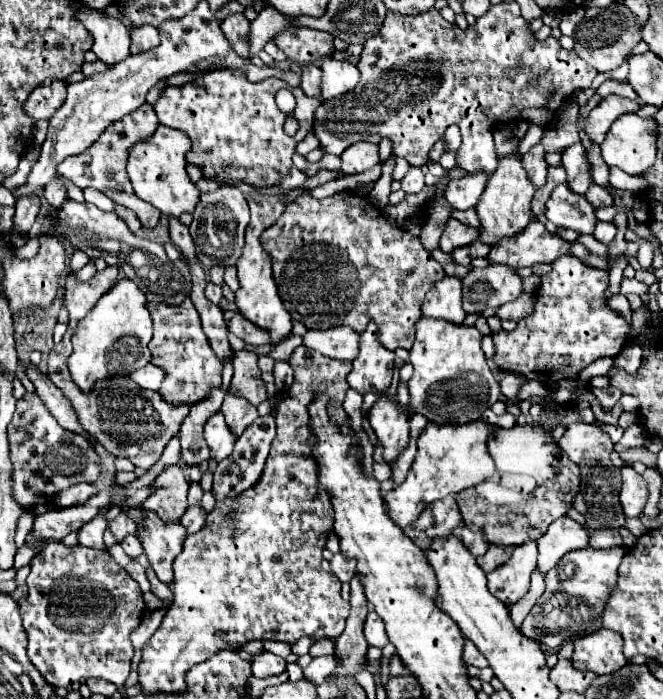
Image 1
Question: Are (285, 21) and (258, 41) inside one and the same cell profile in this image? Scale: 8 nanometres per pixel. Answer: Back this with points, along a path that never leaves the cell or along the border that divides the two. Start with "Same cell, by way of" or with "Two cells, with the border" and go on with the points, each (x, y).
Same cell, by way of (269, 28)

